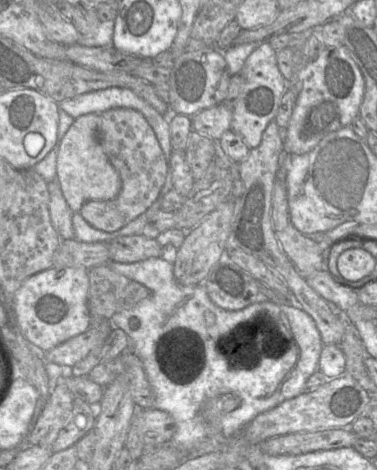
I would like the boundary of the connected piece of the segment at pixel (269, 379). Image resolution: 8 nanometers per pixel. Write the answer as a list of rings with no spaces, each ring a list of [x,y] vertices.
[[[162,257],[149,258],[134,263],[109,262],[109,267],[115,272],[136,281],[148,288],[150,295],[130,309],[116,313],[110,319],[113,327],[123,330],[130,339],[130,348],[144,363],[148,379],[155,394],[154,409],[168,412],[176,424],[176,431],[170,445],[184,454],[197,451],[201,444],[207,444],[210,439],[228,441],[234,438],[238,431],[250,422],[256,415],[266,411],[281,402],[293,398],[305,391],[308,378],[318,370],[318,361],[323,343],[314,320],[296,304],[275,304],[262,302],[249,305],[241,310],[227,311],[216,306],[209,298],[202,284],[195,286],[180,285],[173,273],[173,263]]]

